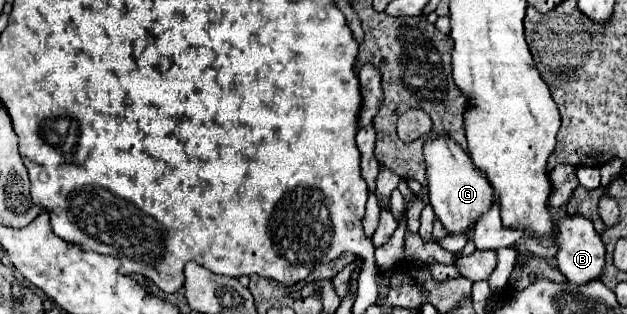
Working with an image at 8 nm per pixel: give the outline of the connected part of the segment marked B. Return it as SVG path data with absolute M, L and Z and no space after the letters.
M567 216L559 220L557 224L557 244L561 246L557 254L557 266L571 284L589 284L591 280L599 280L603 272L603 262L605 262L605 244L597 230L593 228L593 222L583 218L583 216Z

